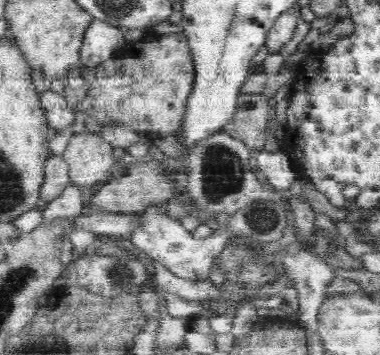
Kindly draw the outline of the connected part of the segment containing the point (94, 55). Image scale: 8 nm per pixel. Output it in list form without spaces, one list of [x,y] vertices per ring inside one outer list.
[[[94,19],[84,33],[80,65],[94,68],[113,56],[116,49],[122,45],[125,45],[124,35],[119,27]]]

